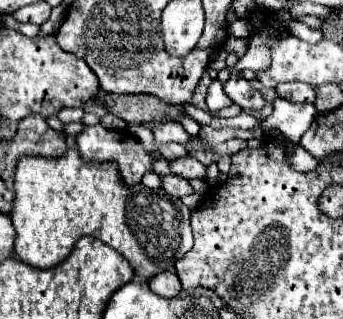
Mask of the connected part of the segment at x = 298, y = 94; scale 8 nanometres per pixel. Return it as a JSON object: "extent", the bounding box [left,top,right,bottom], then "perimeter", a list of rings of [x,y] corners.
{"extent":[276,83,316,103],"perimeter":[[[280,83],[276,87],[278,95],[282,99],[294,101],[294,103],[314,103],[316,101],[316,89],[308,83]]]}

